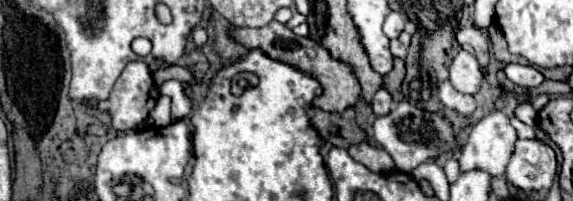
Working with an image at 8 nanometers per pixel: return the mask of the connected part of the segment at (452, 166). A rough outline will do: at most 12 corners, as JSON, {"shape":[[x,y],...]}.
{"shape":[[447,159],[443,169],[453,185],[459,177],[457,159]]}

